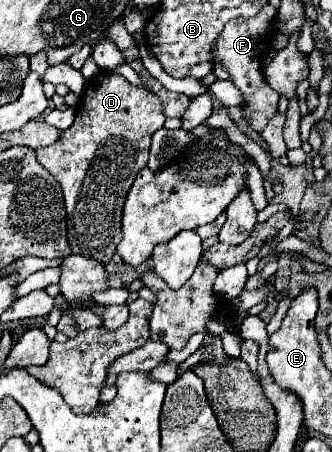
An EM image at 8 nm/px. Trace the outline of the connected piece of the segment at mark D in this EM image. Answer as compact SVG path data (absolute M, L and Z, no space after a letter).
M108 72L98 74L88 80L86 92L80 96L76 108L74 124L62 132L62 136L46 146L36 150L36 158L40 164L60 182L68 212L68 244L72 254L80 254L84 258L92 258L100 264L108 264L116 252L118 242L122 240L122 210L126 194L136 178L136 174L146 166L150 152L152 134L162 128L166 122L164 106L156 94L144 88L132 86L124 76Z

